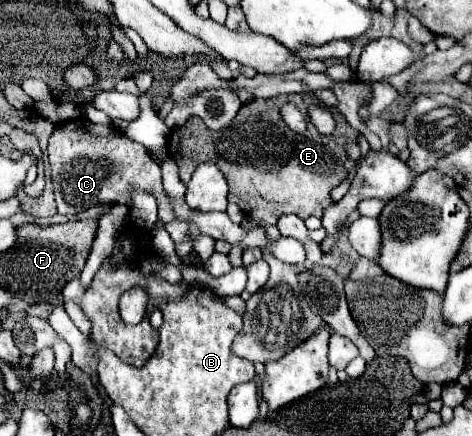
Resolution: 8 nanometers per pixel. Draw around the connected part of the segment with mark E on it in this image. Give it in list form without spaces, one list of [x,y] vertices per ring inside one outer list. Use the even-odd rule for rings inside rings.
[[[291,94],[291,96],[277,96],[277,98],[267,98],[267,100],[261,100],[261,98],[255,98],[247,104],[241,106],[241,110],[237,112],[237,116],[223,128],[223,130],[209,130],[201,118],[189,118],[189,122],[185,126],[181,126],[179,130],[171,132],[169,136],[169,156],[175,160],[175,164],[179,166],[179,176],[181,176],[181,182],[189,182],[193,170],[197,168],[197,164],[201,162],[215,162],[217,168],[223,172],[229,186],[228,201],[235,202],[244,214],[251,216],[253,220],[257,220],[261,226],[263,224],[275,224],[279,220],[279,216],[283,214],[297,214],[301,220],[307,220],[309,216],[317,216],[321,218],[323,210],[327,206],[331,206],[331,190],[337,188],[345,178],[347,178],[347,170],[343,168],[343,154],[347,154],[345,146],[347,144],[353,144],[359,140],[359,132],[353,130],[345,118],[341,118],[341,114],[337,114],[335,108],[331,108],[331,112],[335,114],[335,132],[331,136],[325,136],[325,134],[319,134],[315,124],[311,122],[309,114],[307,114],[307,106],[309,104],[317,104],[317,102],[311,102],[311,96],[303,96],[303,94]],[[285,102],[293,102],[297,104],[297,108],[305,114],[307,118],[307,126],[309,126],[309,132],[305,134],[295,134],[291,128],[285,126],[281,114],[279,114],[279,108],[281,104]]]

